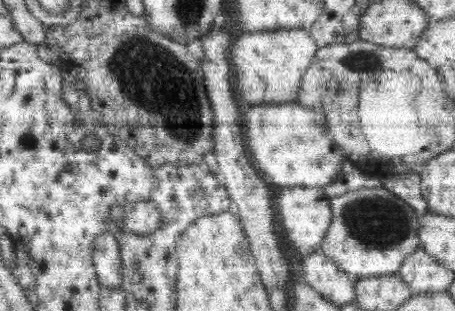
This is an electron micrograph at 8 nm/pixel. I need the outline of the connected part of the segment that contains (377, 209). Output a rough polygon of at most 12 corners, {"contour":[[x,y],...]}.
{"contour":[[382,186],[331,199],[318,249],[360,279],[419,247],[414,209]]}

